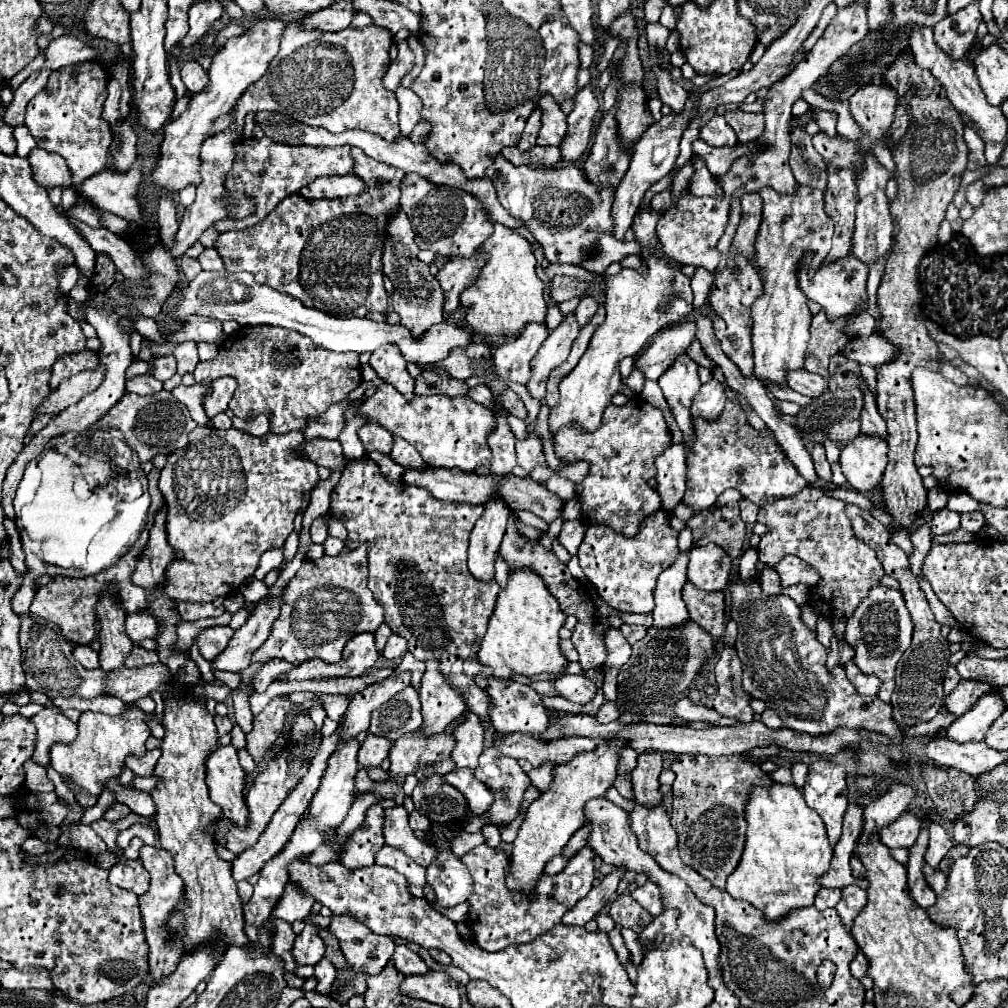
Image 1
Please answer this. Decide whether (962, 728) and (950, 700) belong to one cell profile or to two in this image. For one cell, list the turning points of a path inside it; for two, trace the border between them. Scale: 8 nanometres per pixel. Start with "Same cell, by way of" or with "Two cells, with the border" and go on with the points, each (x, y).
Two cells, with the border (957, 715), (965, 714), (969, 709), (972, 709), (972, 706), (979, 700), (979, 697), (987, 693), (992, 686)

